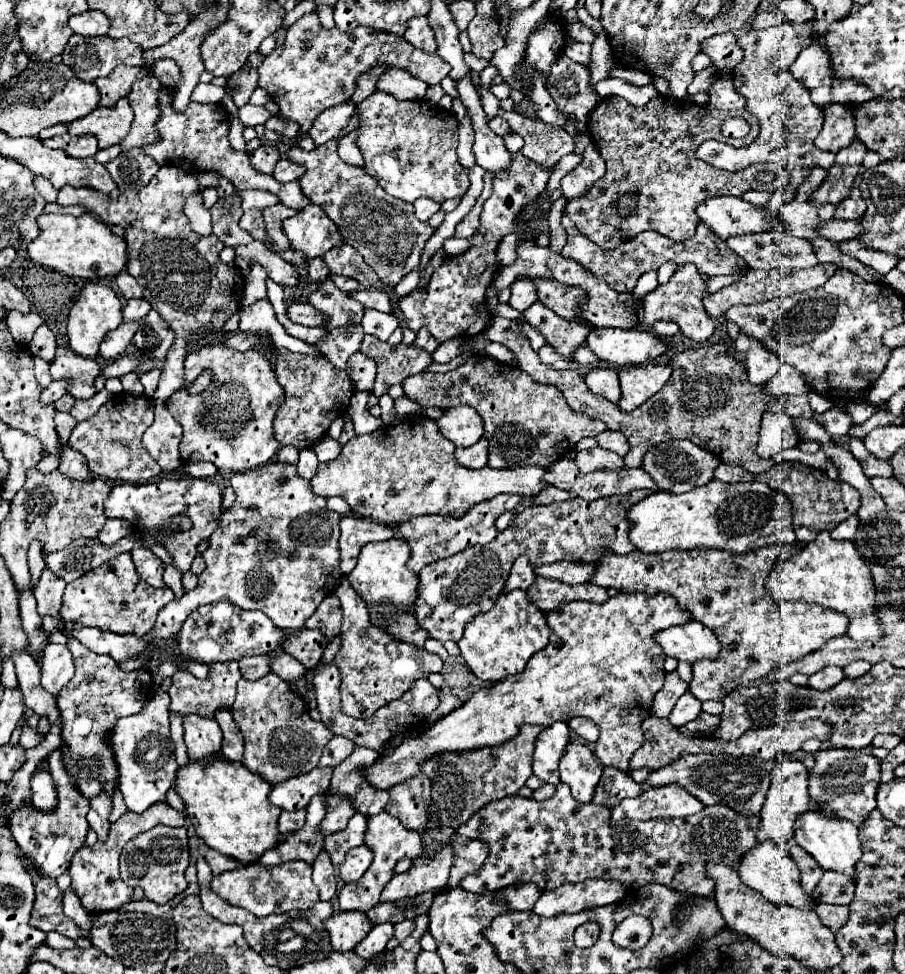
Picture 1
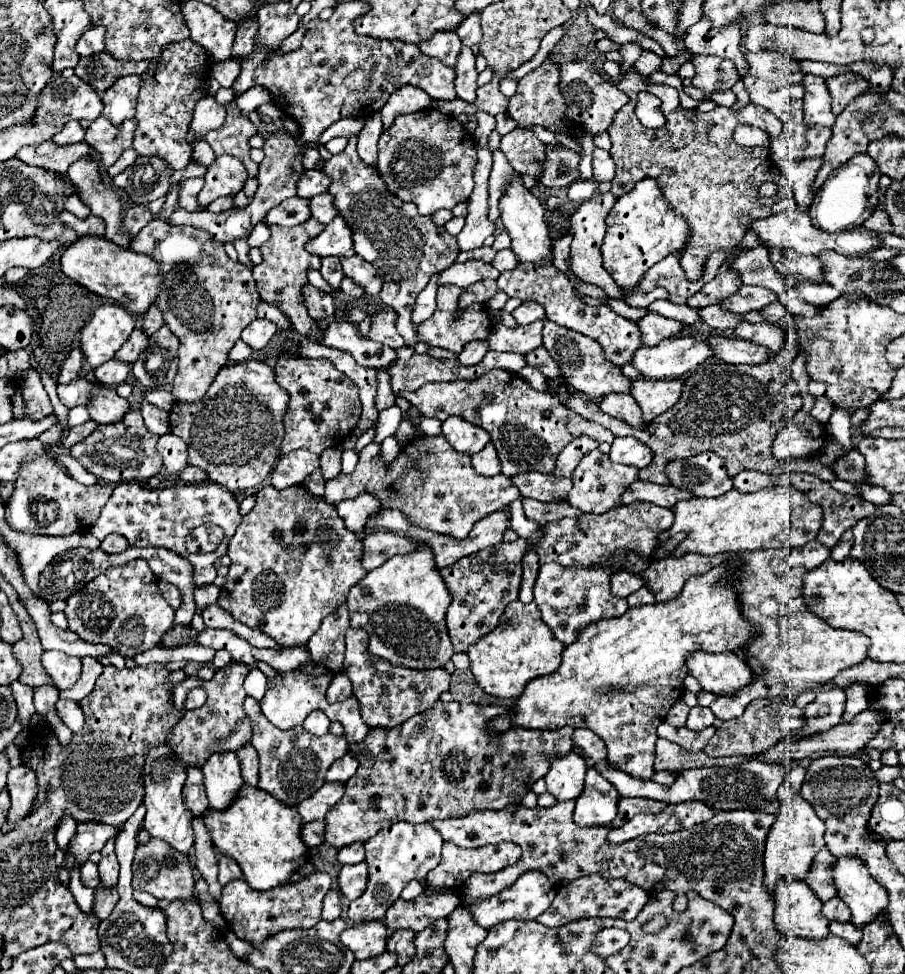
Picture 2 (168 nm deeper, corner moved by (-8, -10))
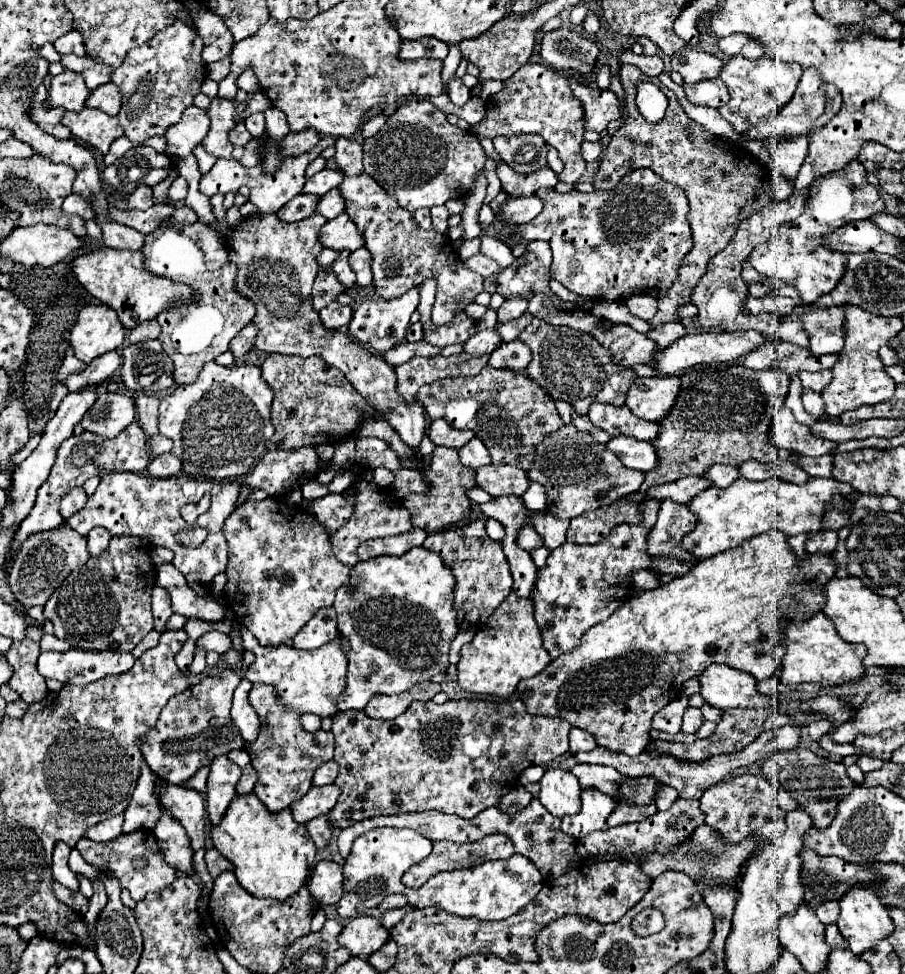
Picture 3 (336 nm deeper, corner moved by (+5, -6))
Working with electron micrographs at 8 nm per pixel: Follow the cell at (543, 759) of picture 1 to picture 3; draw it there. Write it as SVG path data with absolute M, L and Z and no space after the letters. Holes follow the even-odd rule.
M551 768L541 778L541 792L539 802L553 814L553 816L565 816L577 812L581 808L581 786L577 784L577 778L563 768Z

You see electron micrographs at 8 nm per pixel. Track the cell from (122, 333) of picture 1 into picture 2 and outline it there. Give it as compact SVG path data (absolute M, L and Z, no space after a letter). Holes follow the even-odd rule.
M108 360L108 362L104 362L102 366L96 368L94 382L102 384L102 386L118 386L128 378L130 368L132 368L130 364L124 364L124 362L118 362L118 360Z

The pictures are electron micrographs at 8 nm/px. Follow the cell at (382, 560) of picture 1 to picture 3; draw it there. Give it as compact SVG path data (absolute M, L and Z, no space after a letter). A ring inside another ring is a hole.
M411 548L403 556L377 556L367 562L357 562L351 570L349 582L337 590L335 610L337 628L349 638L349 670L347 688L339 696L337 708L343 710L363 710L373 694L399 694L409 690L421 680L431 680L435 674L445 672L449 666L447 652L449 642L457 636L457 626L453 624L453 574L441 564L437 554L425 548Z

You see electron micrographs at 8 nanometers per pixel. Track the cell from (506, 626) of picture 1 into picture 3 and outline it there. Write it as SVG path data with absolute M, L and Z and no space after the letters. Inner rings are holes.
M511 592L487 620L485 628L479 628L473 640L461 648L457 680L467 692L507 698L515 692L519 680L539 674L549 662L549 652L543 648L541 630L533 618L533 602Z

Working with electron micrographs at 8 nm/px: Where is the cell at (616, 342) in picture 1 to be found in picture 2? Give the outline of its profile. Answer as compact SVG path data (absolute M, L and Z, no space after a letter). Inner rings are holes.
M680 336L662 340L658 346L642 346L634 354L634 366L644 378L670 380L682 378L684 374L694 372L700 364L714 356L710 342L694 336Z

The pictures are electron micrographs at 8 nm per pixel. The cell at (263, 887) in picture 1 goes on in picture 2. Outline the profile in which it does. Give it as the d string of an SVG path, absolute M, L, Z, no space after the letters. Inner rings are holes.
M314 872L306 878L286 884L282 888L258 892L258 890L252 890L242 878L238 878L222 888L220 910L222 910L222 916L226 918L230 930L240 940L246 940L254 946L262 946L262 940L282 932L282 930L292 930L292 928L306 930L306 928L312 928L314 924L318 924L320 916L322 916L322 900L324 900L326 892L330 890L330 882L332 882L332 878L326 872Z

